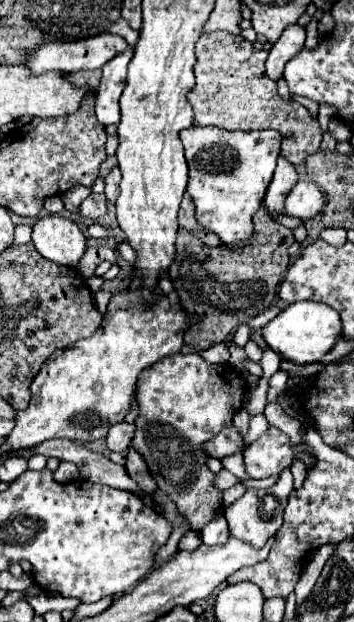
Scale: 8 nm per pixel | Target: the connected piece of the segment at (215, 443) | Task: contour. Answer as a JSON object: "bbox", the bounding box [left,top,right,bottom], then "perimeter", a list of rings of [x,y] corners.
{"bbox":[204,426,246,460],"perimeter":[[[230,426],[230,428],[224,428],[216,438],[206,442],[204,448],[212,458],[220,458],[222,460],[224,456],[232,456],[236,452],[242,452],[246,448],[246,444],[240,438],[240,434],[236,432],[236,428]]]}

